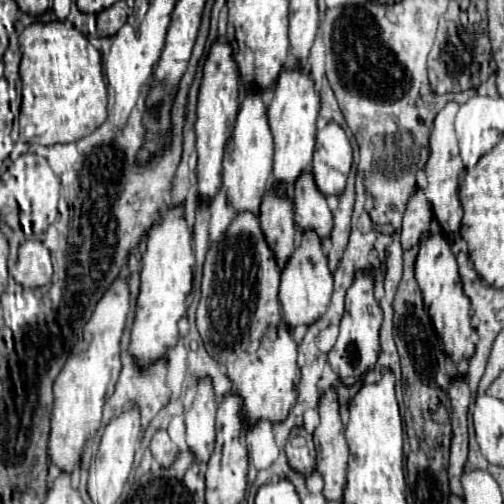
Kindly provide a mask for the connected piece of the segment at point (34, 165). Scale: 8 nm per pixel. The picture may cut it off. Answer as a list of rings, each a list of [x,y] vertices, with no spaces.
[[[26,154],[26,180],[32,200],[32,230],[36,236],[42,236],[58,216],[60,178],[52,172],[46,158]]]

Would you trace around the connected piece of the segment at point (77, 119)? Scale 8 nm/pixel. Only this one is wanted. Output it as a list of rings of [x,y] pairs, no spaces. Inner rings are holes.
[[[70,21],[30,24],[20,34],[20,52],[20,139],[19,126],[15,126],[11,130],[14,146],[9,159],[15,161],[26,153],[28,144],[52,146],[76,142],[92,134],[106,120],[106,82],[100,52]]]

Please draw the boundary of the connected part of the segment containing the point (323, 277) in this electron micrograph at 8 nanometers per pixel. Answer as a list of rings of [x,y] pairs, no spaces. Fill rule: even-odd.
[[[302,232],[302,244],[288,260],[280,278],[280,306],[284,324],[294,330],[296,326],[312,326],[322,318],[332,296],[332,272],[328,270],[328,260],[322,254],[322,242],[314,232]]]

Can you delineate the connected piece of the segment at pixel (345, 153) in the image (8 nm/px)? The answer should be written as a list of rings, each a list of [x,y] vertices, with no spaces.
[[[326,124],[316,136],[312,174],[318,190],[326,196],[340,196],[352,166],[352,146],[338,124]]]

